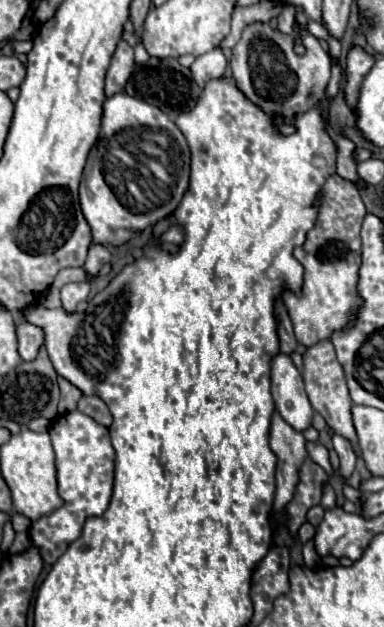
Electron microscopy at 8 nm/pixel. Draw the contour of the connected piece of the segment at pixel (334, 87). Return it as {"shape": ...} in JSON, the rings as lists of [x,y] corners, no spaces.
{"shape":[[[334,62],[334,68],[332,68],[332,78],[330,78],[330,84],[328,84],[328,94],[326,96],[334,96],[340,92],[340,66],[338,62]]]}

